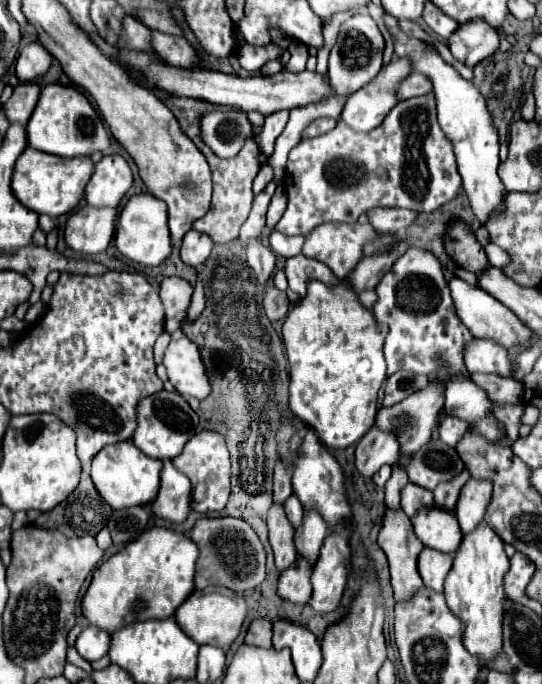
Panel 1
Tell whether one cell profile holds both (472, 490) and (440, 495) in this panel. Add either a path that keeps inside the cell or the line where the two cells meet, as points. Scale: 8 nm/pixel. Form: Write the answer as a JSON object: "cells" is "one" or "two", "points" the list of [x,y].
{"cells":"two","points":[[454,511],[455,505],[457,505],[457,501],[459,500],[461,489],[470,478]]}

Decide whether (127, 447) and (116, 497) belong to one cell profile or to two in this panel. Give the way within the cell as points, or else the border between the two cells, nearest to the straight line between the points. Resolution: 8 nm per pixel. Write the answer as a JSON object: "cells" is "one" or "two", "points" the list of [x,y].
{"cells":"one","points":[[124,474]]}

